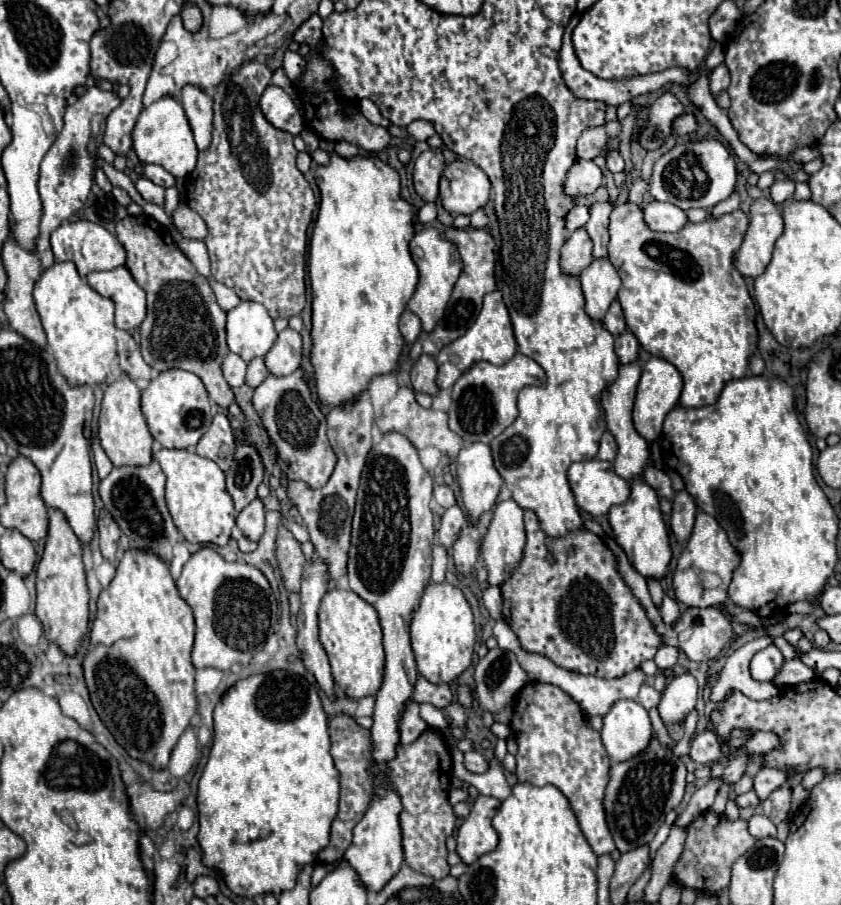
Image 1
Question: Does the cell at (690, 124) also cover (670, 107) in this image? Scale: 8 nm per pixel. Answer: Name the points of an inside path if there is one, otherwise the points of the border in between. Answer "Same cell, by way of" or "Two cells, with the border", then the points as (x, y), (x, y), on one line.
Two cells, with the border (673, 134), (672, 127), (676, 119), (680, 119), (680, 117), (687, 112)

